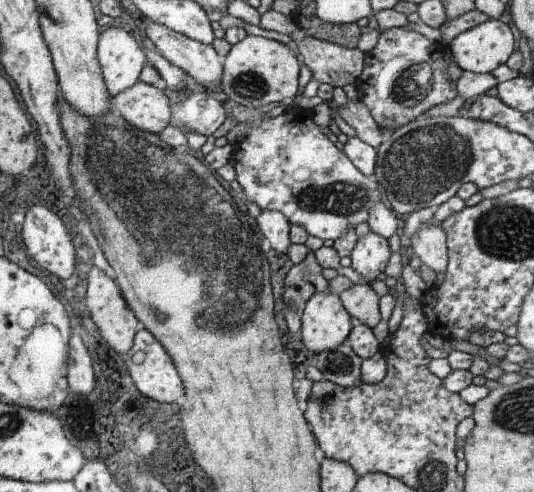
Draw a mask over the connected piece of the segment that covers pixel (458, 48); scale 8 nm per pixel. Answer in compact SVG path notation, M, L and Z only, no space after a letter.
M488 20L457 35L450 42L450 50L463 71L485 74L508 61L516 40L508 24Z

